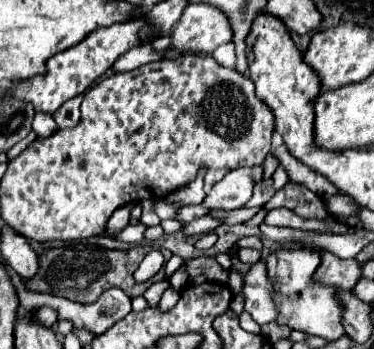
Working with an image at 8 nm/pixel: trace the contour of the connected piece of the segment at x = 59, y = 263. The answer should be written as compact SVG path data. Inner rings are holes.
M71 243L59 249L49 249L43 255L39 255L41 269L33 279L25 281L25 287L31 291L51 293L79 303L95 303L105 289L119 287L125 295L133 299L137 295L143 295L145 289L151 285L151 281L147 283L133 281L133 273L149 249L151 247L133 247L127 251L111 251L89 243Z

